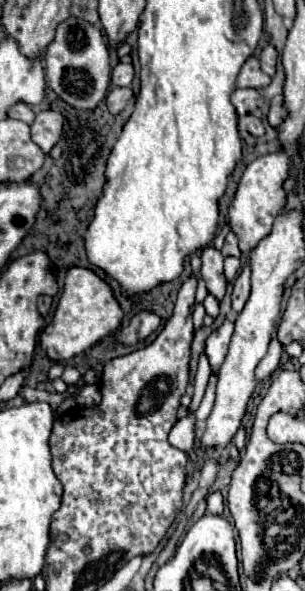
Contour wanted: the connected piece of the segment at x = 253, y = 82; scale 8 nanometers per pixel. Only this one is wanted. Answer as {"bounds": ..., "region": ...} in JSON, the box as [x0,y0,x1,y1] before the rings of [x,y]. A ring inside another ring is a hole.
{"bounds":[237,56,271,88],"region":[[[251,56],[245,66],[241,68],[241,74],[237,76],[237,88],[265,88],[271,82],[269,76],[265,76],[265,72],[261,72],[259,68],[259,60],[255,56]]]}

